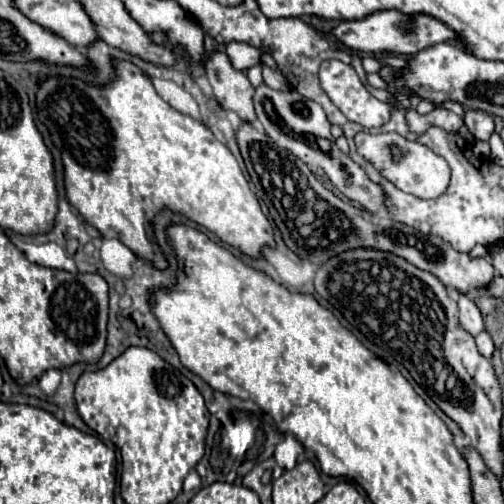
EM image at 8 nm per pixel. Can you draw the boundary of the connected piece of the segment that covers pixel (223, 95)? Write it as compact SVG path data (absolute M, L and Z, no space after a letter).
M213 52L209 56L209 60L205 62L205 72L213 86L213 94L217 102L225 110L233 110L241 120L255 124L257 122L253 110L255 88L251 86L247 74L235 70L227 60L227 54L223 52Z

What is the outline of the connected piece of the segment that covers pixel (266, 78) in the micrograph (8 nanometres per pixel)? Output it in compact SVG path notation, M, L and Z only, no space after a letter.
M263 66L263 82L265 82L269 88L275 88L275 90L287 90L287 88L289 88L285 76L283 76L279 70L273 70L273 68L269 68L269 66Z

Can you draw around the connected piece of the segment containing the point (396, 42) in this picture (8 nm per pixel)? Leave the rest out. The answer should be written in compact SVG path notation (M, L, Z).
M381 10L375 12L363 20L353 20L353 22L339 22L331 34L347 48L357 50L357 52L371 52L371 54L405 54L411 56L427 46L439 44L439 42L457 42L459 36L449 30L443 22L431 18L431 16L405 16L397 10Z

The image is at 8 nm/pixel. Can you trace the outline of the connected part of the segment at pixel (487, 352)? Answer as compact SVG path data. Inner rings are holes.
M483 330L477 338L475 338L475 344L477 344L477 350L479 350L479 354L481 356L485 356L485 358L491 358L493 356L493 342L491 342L491 336L489 336L489 332L487 330Z

